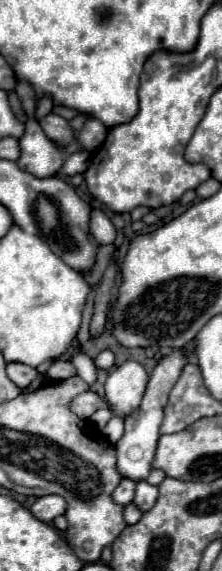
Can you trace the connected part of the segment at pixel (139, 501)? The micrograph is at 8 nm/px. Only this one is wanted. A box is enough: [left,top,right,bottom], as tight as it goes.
[133,482,157,512]

